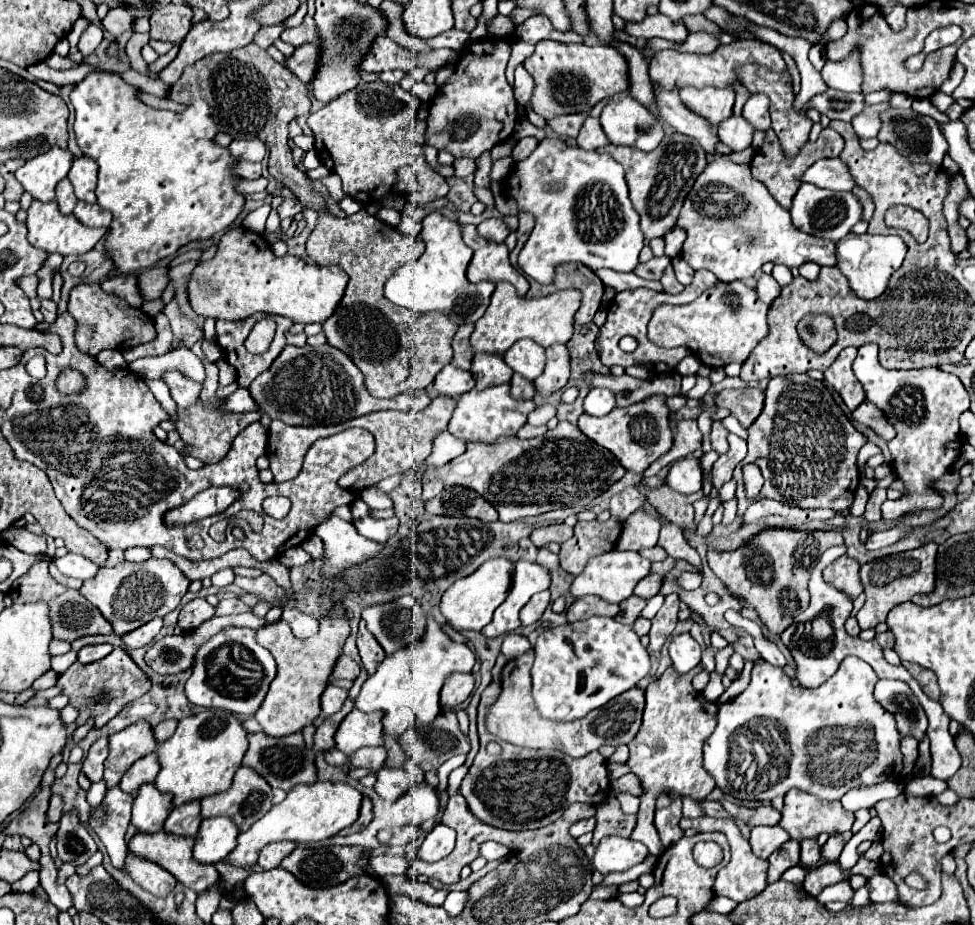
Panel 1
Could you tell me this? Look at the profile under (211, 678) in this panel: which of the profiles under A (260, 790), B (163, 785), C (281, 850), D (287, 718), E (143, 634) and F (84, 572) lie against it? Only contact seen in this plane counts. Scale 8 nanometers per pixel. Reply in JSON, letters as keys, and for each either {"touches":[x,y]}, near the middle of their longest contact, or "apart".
{"A":"apart","B":{"touches":[224,710]},"C":"apart","D":{"touches":[275,665]},"E":"apart","F":"apart"}

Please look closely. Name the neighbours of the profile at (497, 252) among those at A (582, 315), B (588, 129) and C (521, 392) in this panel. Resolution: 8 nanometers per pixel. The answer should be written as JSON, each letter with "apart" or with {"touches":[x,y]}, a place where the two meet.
{"A":{"touches":[529,287]},"B":"apart","C":"apart"}

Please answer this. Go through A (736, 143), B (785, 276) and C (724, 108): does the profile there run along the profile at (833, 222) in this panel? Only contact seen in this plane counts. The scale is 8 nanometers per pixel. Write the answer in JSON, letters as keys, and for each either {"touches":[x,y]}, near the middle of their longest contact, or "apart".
{"A":"apart","B":"apart","C":"apart"}

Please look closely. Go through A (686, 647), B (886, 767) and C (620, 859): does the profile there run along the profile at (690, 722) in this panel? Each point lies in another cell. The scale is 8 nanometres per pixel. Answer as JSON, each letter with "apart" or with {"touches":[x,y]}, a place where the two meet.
{"A":{"touches":[683,673]},"B":{"touches":[703,752]},"C":{"touches":[639,841]}}

